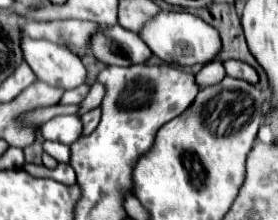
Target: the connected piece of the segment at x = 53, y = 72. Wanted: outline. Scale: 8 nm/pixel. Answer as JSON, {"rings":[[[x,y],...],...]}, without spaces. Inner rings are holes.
{"rings":[[[24,37],[22,51],[26,63],[36,73],[36,77],[52,87],[62,87],[64,91],[70,91],[80,87],[86,79],[86,69],[82,61],[56,43]]]}

